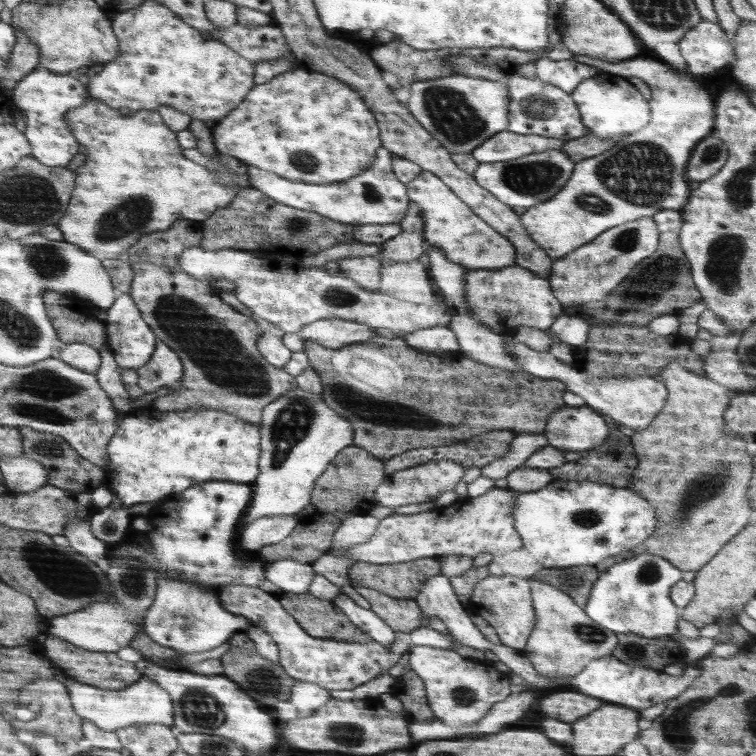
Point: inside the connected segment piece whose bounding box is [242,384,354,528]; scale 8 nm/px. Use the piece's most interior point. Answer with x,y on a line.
300,434

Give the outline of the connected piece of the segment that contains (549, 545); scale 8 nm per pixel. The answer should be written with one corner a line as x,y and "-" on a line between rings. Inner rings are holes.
555,479
538,491
522,492
511,489
511,492
514,501
514,528
520,534
523,547
530,551
543,568
596,564
608,556
630,550
646,541
656,529
658,522
656,510
651,508
650,502
633,491
588,480
580,482

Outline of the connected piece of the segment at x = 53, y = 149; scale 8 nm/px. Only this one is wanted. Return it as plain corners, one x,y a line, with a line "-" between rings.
40,66
18,81
12,98
17,108
26,114
24,134
31,146
32,157
49,167
66,167
70,164
70,160
81,150
78,139
70,131
66,112
82,106
89,95
87,87
78,81
74,73
53,73

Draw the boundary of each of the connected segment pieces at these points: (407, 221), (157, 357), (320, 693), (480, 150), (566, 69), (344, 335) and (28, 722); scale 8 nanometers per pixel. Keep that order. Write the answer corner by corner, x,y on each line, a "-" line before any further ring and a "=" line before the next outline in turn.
410,202
404,219
399,224
402,228
401,234
380,246
381,267
396,262
411,262
425,254
426,241
424,232
426,224
420,206
=
157,340
150,361
138,368
136,374
138,386
144,392
154,394
158,388
179,382
184,368
178,356
164,342
=
297,681
292,687
290,702
296,706
296,712
300,718
308,718
314,715
314,712
331,700
330,690
324,690
317,684
308,684
308,682
=
502,130
482,142
478,148
474,148
471,155
479,163
508,162
548,149
560,149
564,143
562,138
548,138
548,136
534,134
523,135
=
540,55
533,63
536,66
536,77
567,93
571,93
583,80
594,77
598,72
601,72
599,69
574,60
556,62
547,55
=
326,318
304,325
294,333
283,333
283,343
292,353
305,352
306,342
316,342
328,349
343,349
346,346
373,340
374,329
360,322
=
42,678
24,686
17,700
16,710
26,710
26,708
32,710
34,714
30,714
30,718
12,719
18,720
12,724
12,726
18,726
18,730
34,730
34,734
48,734
48,736
54,736
58,742
70,742
70,740
78,742
83,738
83,718
73,710
69,692
65,684
58,679

